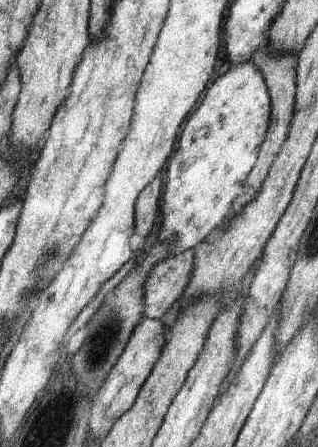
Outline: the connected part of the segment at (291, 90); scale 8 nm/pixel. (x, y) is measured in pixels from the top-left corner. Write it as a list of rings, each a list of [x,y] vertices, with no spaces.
[[[265,45],[258,47],[252,53],[252,57],[250,57],[250,62],[259,69],[262,81],[266,84],[266,91],[268,92],[268,97],[270,97],[270,115],[268,115],[268,127],[266,127],[264,141],[260,143],[256,163],[254,163],[254,167],[250,169],[248,177],[246,177],[243,189],[244,193],[232,201],[230,211],[224,217],[225,219],[234,217],[246,203],[250,203],[254,199],[254,195],[260,191],[260,185],[262,185],[262,181],[264,181],[264,177],[268,173],[270,163],[274,161],[276,153],[280,151],[280,147],[282,147],[282,143],[286,139],[286,133],[288,133],[288,127],[290,125],[290,117],[292,117],[292,105],[294,105],[296,61],[297,57],[290,55],[290,53],[268,55],[268,49],[266,49]]]

